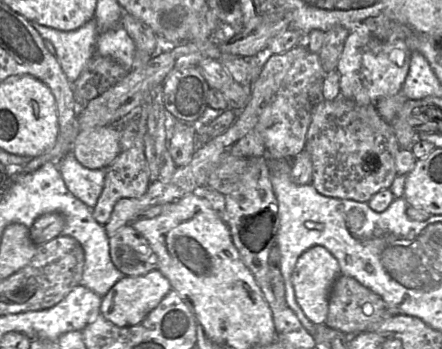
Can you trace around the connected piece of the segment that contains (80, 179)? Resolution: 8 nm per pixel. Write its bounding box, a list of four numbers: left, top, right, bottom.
[59,152,107,208]

